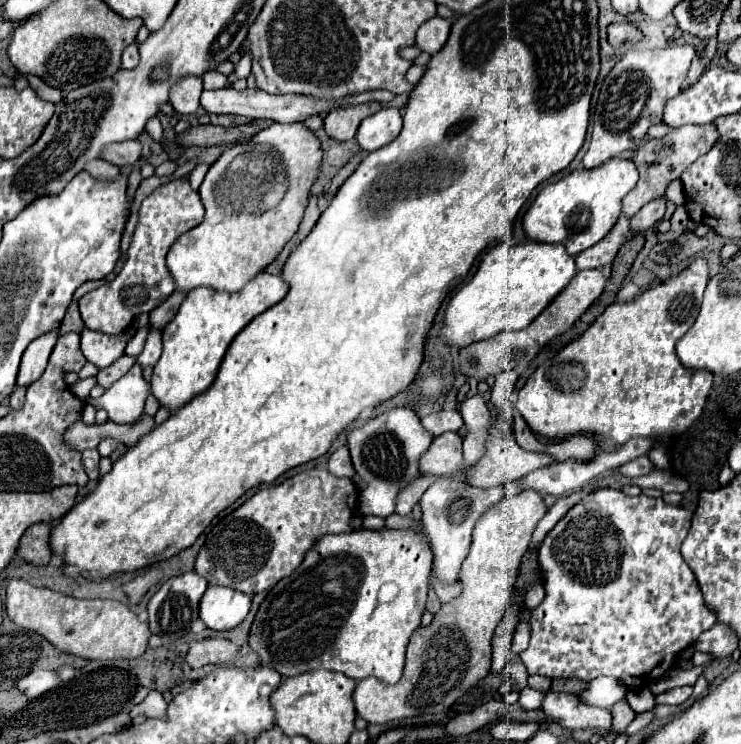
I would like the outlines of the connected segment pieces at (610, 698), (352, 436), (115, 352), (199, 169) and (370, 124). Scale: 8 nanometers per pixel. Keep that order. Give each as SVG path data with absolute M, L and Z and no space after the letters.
M596 678L594 682L590 682L592 686L580 694L580 698L586 702L586 704L592 704L592 706L600 706L600 708L610 708L616 700L620 700L624 694L626 694L626 688L624 684L620 684L620 680L614 680L614 678Z
M408 406L392 408L348 434L348 448L354 470L368 484L366 492L360 494L358 508L362 514L384 518L394 512L398 490L406 486L406 480L414 480L416 476L420 476L418 460L432 444L432 438L434 436L420 424L418 414Z
M84 326L80 332L80 350L88 362L96 364L98 368L106 368L124 354L124 346L130 338L130 334L108 336Z
M198 164L198 166L190 172L188 180L190 180L190 186L192 186L194 190L198 190L198 188L200 188L200 184L202 184L202 180L204 180L206 172L208 172L208 164Z
M382 108L380 112L368 116L358 132L356 140L362 150L372 152L378 150L380 146L392 142L402 130L402 114L398 108Z

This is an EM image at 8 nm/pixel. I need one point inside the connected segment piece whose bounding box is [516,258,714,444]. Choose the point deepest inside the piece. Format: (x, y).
(622, 379)

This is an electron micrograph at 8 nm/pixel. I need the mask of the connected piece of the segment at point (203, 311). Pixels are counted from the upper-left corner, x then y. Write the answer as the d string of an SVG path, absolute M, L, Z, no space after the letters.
M268 272L258 274L238 292L212 292L212 288L192 290L182 302L178 314L172 318L172 322L168 322L166 330L162 330L164 350L150 380L152 394L160 406L176 412L176 408L182 408L196 394L204 392L214 382L218 366L234 336L258 314L278 304L286 292L288 284L280 276L272 276Z

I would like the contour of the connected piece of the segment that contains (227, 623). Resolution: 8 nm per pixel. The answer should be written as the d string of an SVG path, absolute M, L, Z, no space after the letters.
M208 586L200 600L200 620L210 630L236 628L250 610L250 596L226 586Z

